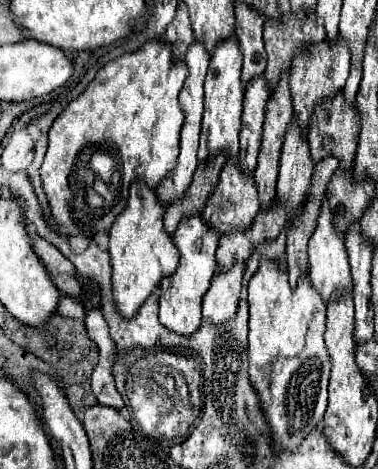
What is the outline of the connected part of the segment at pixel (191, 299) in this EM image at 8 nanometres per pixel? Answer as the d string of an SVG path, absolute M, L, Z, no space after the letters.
M200 212L184 216L174 232L174 242L180 250L180 262L172 276L160 280L160 322L176 334L190 336L200 326L202 318L202 296L206 294L212 276L216 274L216 246L220 234L206 226Z

